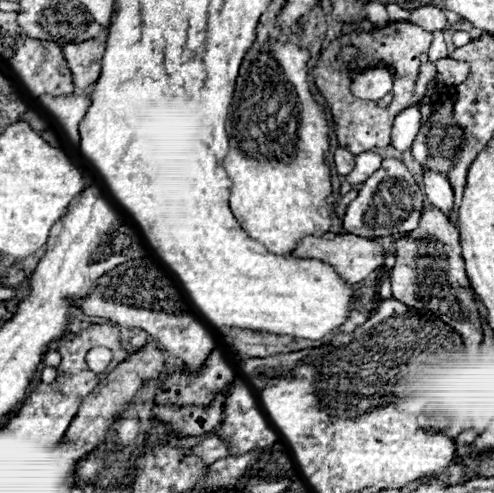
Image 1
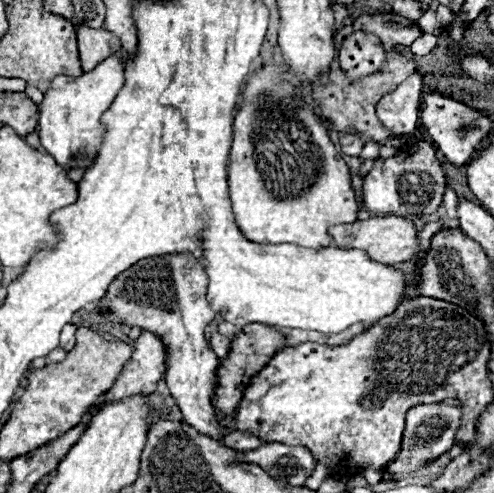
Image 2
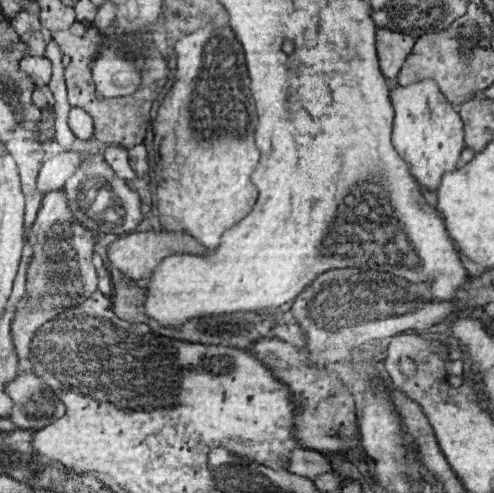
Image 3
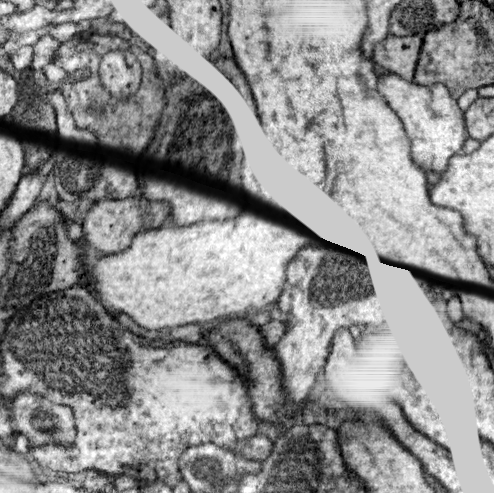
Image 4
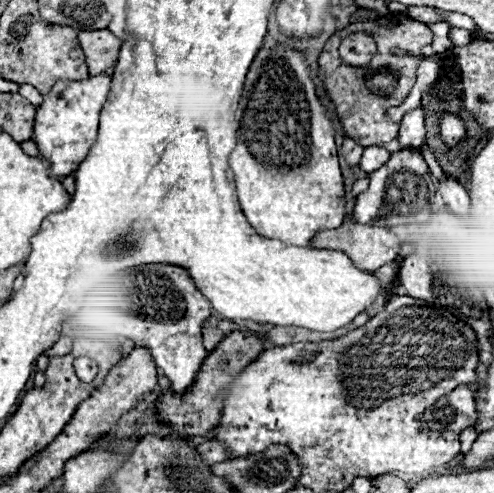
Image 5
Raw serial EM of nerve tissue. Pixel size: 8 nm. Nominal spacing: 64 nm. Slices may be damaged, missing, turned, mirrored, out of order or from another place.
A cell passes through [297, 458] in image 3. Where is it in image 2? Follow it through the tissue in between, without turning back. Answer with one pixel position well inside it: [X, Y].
[241, 443]

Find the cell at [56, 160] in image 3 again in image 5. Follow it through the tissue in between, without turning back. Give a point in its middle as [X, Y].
[451, 189]

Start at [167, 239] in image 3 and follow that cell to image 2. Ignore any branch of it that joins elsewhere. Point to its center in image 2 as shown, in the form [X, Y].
[389, 240]

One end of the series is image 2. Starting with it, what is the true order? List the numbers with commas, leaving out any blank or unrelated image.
2, 4, 5, 1, 3

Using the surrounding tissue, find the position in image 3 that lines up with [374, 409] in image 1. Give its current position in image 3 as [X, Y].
[108, 401]

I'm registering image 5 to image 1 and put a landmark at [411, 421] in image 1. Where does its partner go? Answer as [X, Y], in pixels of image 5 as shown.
[422, 413]

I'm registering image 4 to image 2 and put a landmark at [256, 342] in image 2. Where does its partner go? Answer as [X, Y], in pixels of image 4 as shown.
[228, 337]

